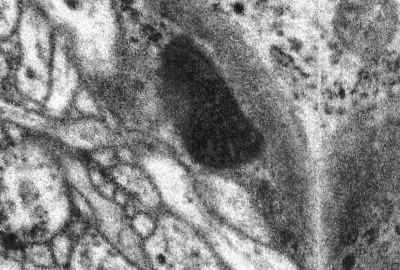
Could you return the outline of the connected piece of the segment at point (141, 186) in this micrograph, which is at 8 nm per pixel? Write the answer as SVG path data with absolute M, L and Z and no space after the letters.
M126 163L105 167L105 171L113 178L113 182L125 190L132 198L138 199L150 209L152 215L161 208L161 196L148 176L138 167Z

